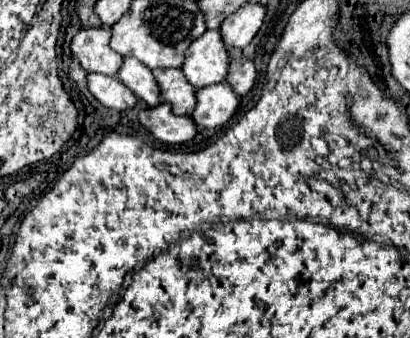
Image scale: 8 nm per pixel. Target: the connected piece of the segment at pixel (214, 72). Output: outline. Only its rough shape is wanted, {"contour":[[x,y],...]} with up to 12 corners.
{"contour":[[218,29],[190,43],[182,71],[196,89],[226,79]]}

